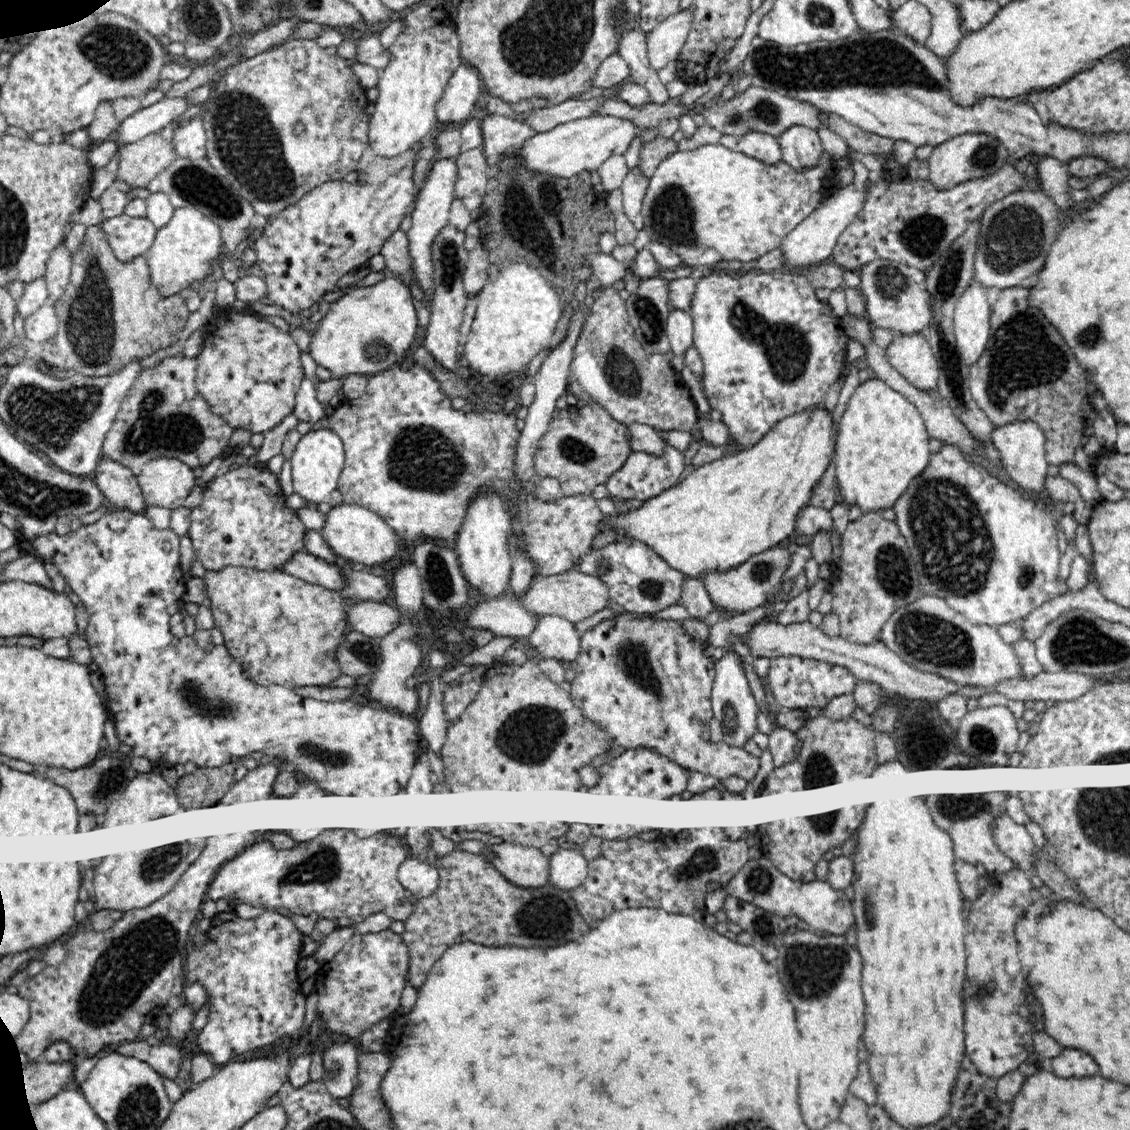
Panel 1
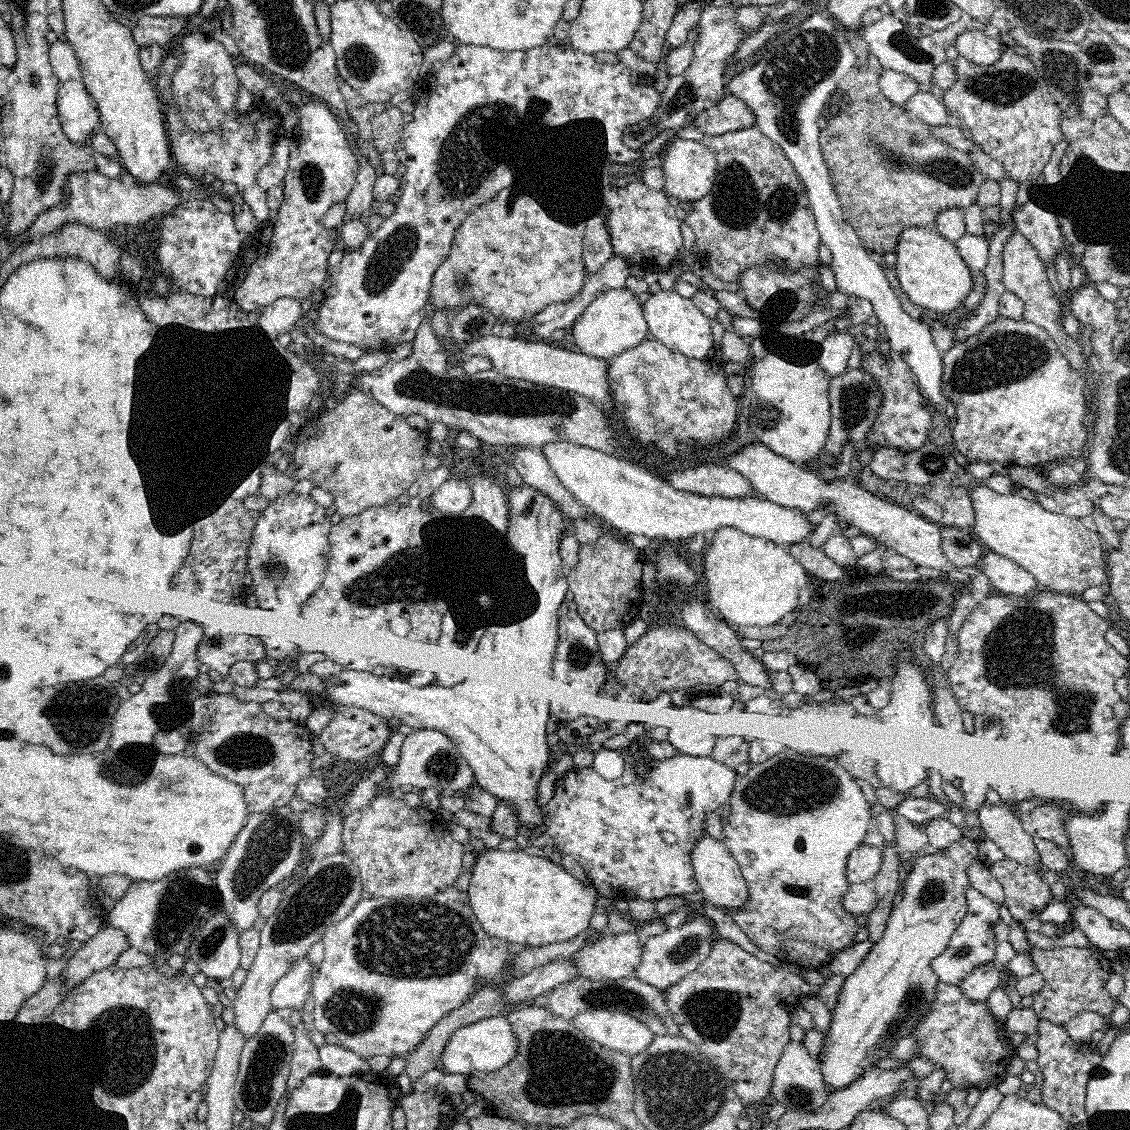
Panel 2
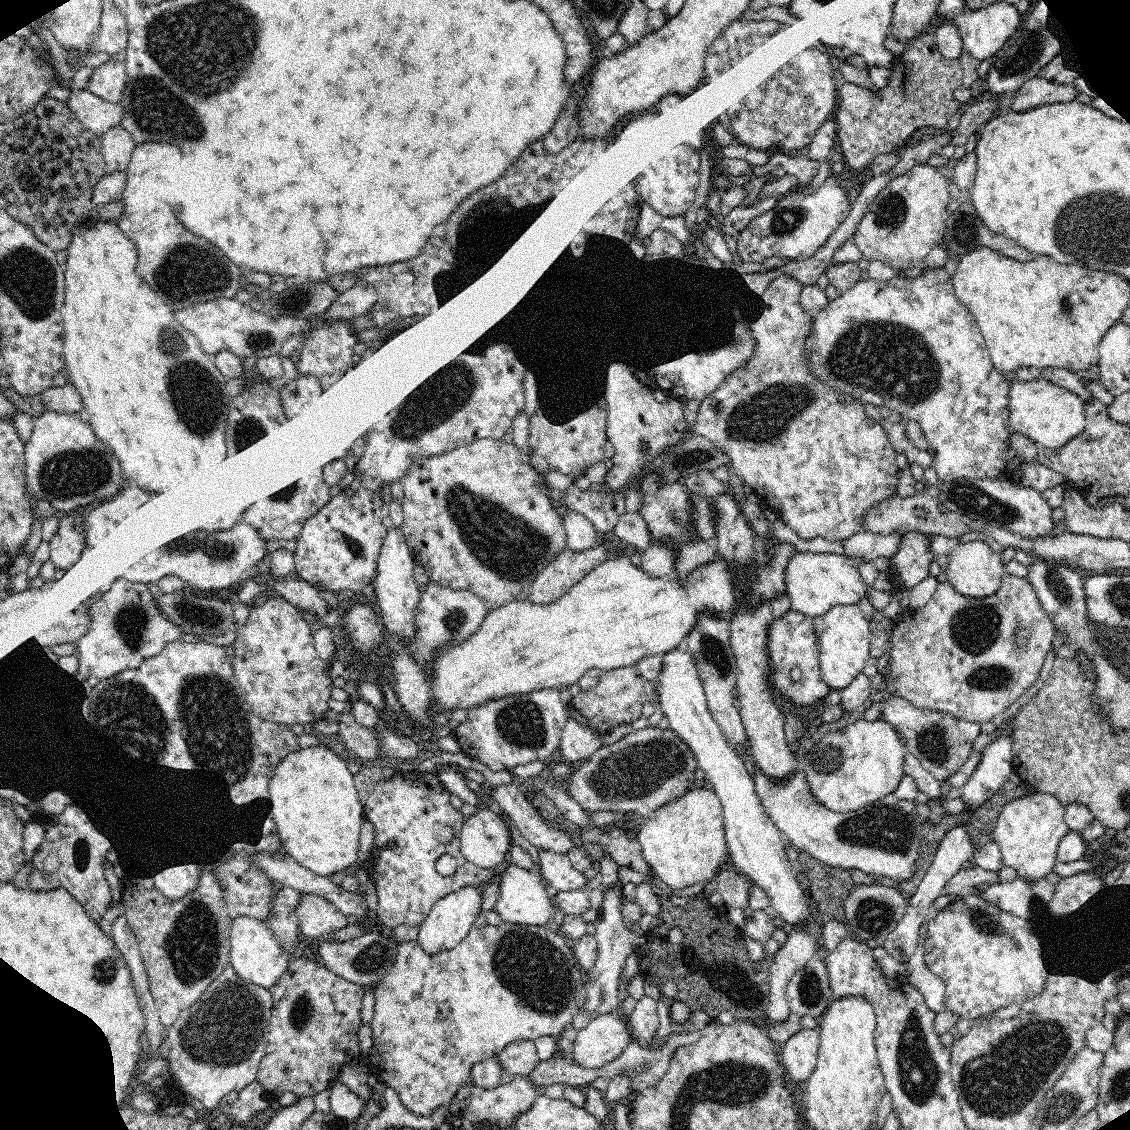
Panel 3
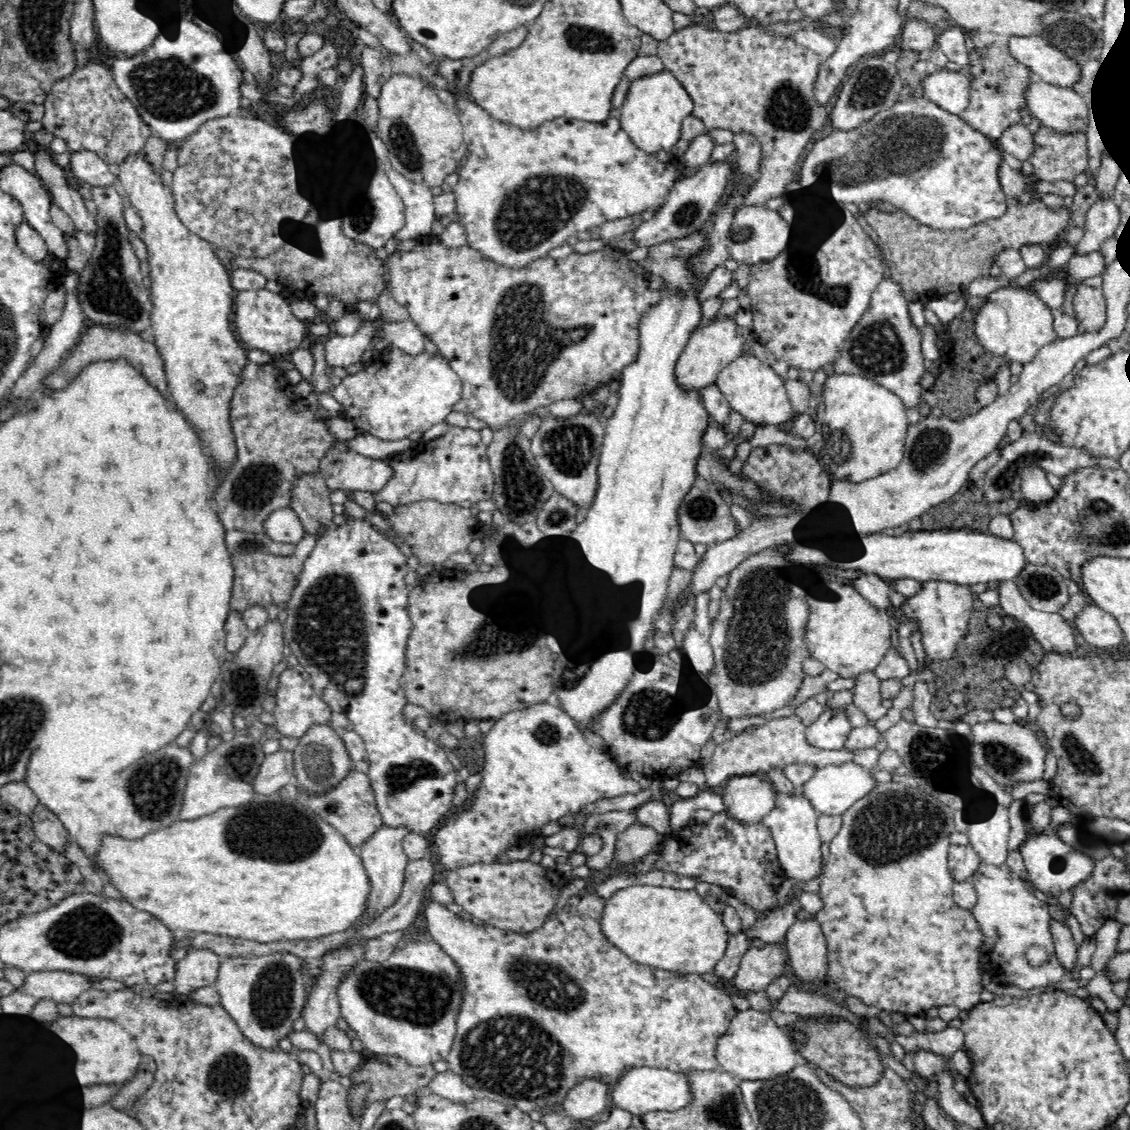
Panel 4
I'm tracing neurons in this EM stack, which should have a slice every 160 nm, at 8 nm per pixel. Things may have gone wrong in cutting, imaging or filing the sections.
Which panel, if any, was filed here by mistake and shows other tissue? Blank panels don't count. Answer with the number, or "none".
none

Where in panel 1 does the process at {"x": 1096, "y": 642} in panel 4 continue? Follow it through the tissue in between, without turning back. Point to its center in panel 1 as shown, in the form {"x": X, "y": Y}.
{"x": 464, "y": 87}

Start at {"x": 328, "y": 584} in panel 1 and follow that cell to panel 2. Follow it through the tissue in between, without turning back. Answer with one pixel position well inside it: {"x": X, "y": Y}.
{"x": 596, "y": 249}

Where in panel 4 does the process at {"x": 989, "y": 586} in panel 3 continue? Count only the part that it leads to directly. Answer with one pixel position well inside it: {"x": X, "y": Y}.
{"x": 756, "y": 234}

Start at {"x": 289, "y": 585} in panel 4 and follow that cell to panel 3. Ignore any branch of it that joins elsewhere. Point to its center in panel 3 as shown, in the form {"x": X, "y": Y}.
{"x": 424, "y": 286}

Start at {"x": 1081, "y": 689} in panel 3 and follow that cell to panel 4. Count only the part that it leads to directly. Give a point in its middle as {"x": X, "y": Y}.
{"x": 927, "y": 262}

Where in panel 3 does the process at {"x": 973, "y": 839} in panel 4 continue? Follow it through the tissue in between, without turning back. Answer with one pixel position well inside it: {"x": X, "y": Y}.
{"x": 600, "y": 1041}

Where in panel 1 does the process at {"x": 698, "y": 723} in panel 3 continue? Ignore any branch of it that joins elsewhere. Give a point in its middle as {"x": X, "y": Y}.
{"x": 484, "y": 558}

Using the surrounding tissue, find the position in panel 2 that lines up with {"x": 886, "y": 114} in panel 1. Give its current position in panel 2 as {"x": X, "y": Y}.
{"x": 839, "y": 992}

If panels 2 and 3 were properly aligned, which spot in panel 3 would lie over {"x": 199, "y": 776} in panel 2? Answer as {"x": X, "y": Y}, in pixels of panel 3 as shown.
{"x": 203, "y": 394}

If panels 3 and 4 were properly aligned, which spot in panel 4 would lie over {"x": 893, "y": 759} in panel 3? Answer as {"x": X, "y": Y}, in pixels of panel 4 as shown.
{"x": 860, "y": 394}

